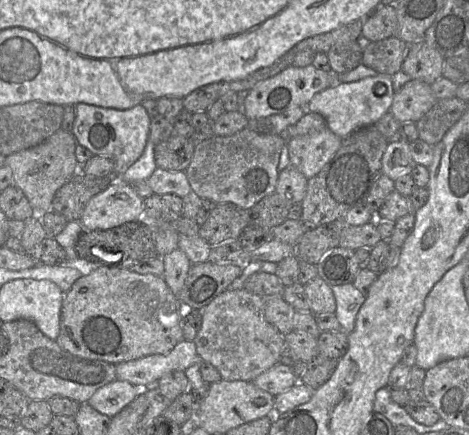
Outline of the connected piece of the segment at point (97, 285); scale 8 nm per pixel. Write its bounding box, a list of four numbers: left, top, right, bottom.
[58,265,186,365]

